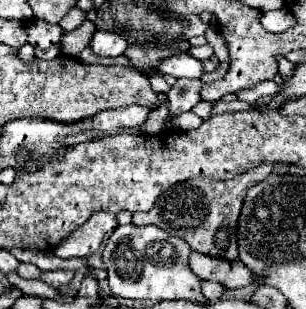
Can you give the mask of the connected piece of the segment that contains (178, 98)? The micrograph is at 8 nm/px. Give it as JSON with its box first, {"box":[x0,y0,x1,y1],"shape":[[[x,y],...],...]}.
{"box":[167,78,201,116],"shape":[[[179,78],[175,82],[175,86],[171,86],[169,94],[167,94],[167,102],[169,102],[169,116],[177,116],[181,112],[189,112],[199,100],[199,92],[201,92],[201,80],[187,80],[187,78]]]}

